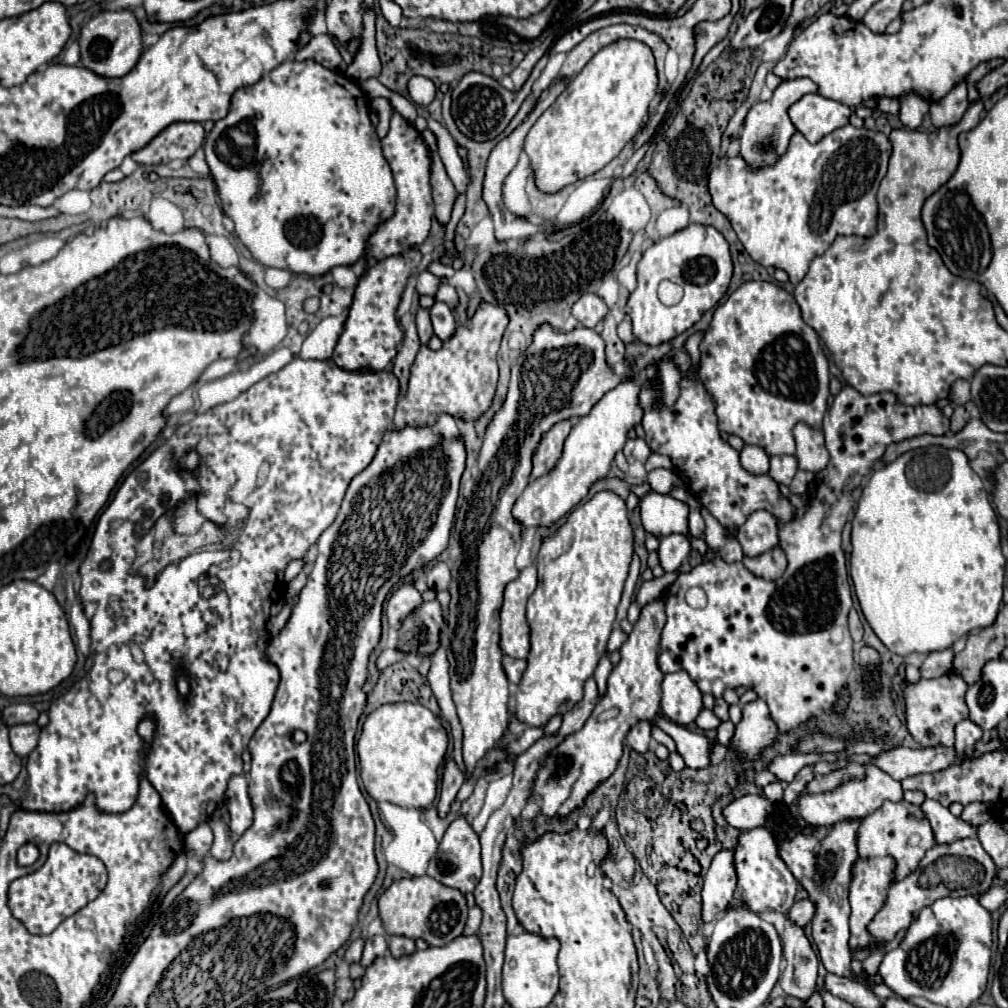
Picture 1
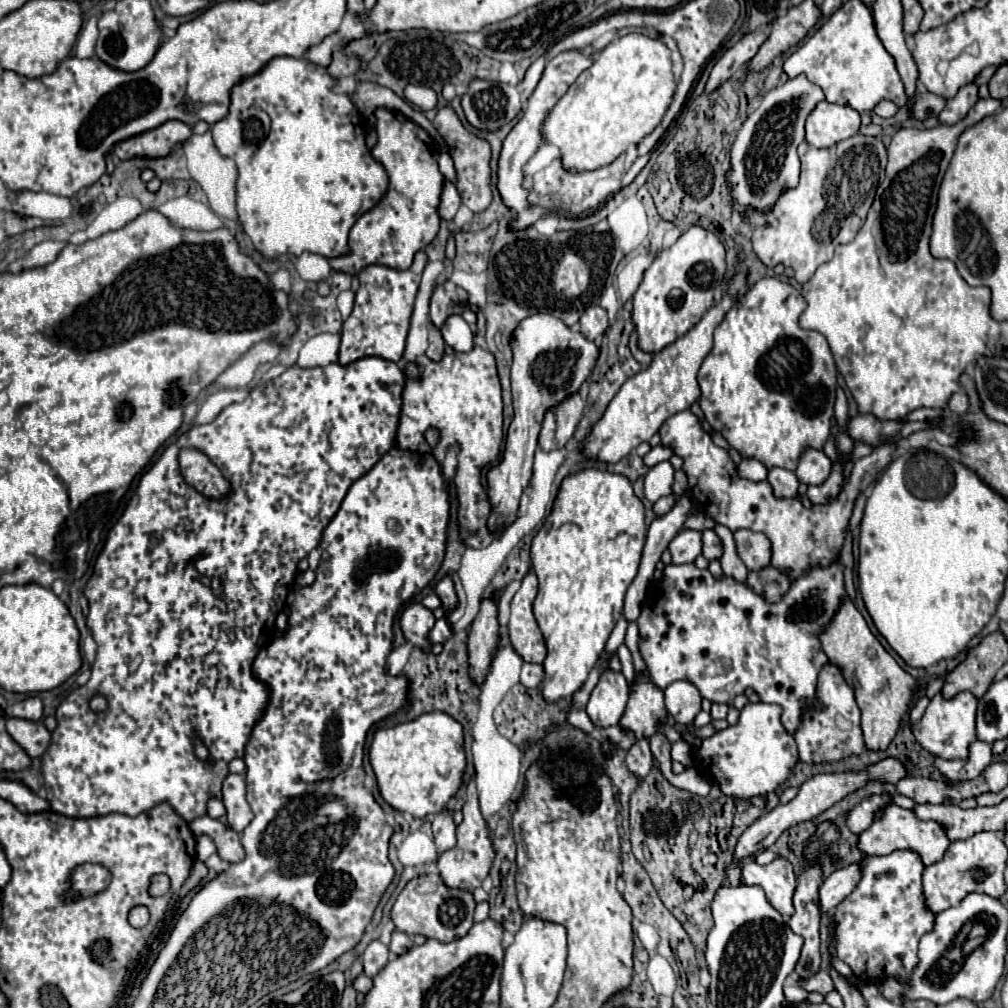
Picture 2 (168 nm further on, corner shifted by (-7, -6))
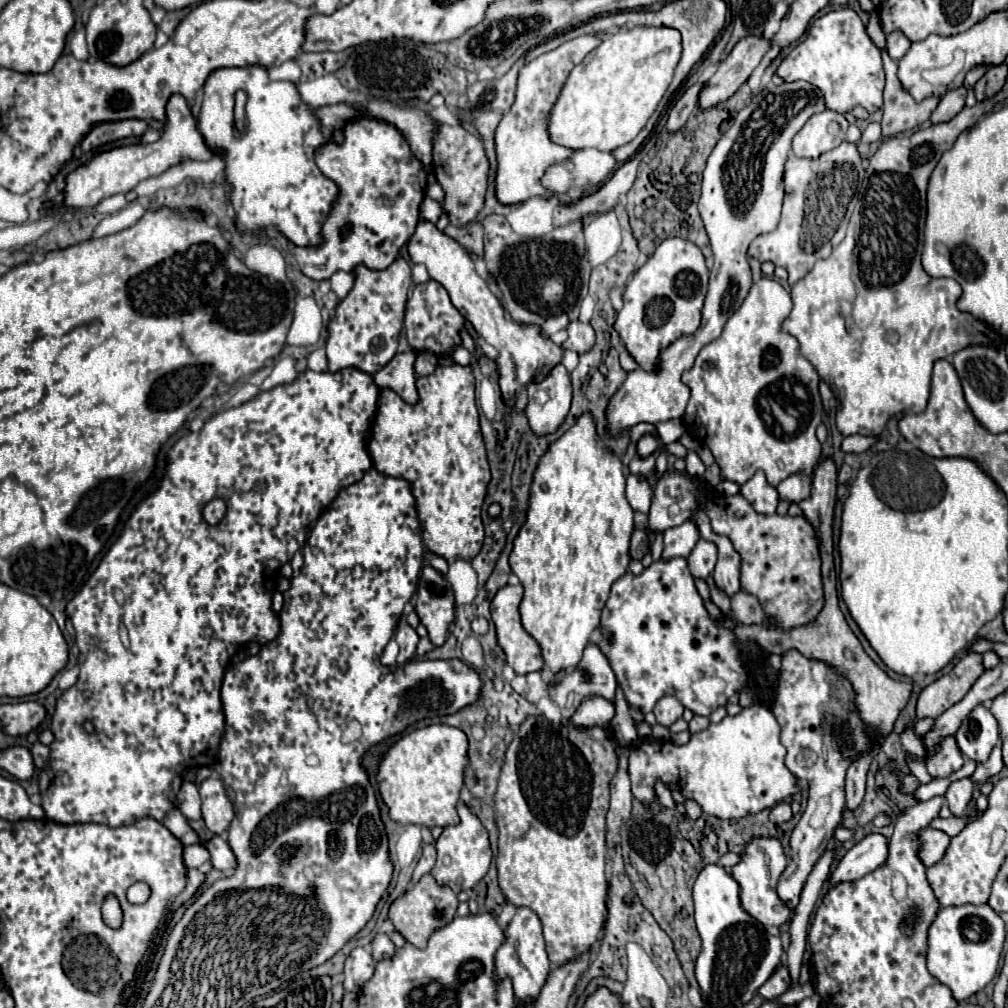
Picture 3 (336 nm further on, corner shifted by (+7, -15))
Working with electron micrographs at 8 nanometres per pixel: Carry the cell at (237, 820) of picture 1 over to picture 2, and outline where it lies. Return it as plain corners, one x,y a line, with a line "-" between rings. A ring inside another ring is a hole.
230,774
222,786
222,802
226,806
228,826
242,832
254,818
246,802
246,778
242,774

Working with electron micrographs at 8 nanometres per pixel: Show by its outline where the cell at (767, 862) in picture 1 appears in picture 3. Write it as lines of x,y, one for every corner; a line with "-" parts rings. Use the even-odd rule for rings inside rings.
752,837
746,843
744,853
740,855
740,863
736,863
732,867
732,877
740,885
740,903
742,903
744,911
748,911
762,925
780,927
792,915
792,911
788,911
788,907
784,907
784,903
780,903
780,897
776,895
776,883
778,883
782,871
786,869
786,865
788,865
788,859
786,859
786,853
784,853
780,839

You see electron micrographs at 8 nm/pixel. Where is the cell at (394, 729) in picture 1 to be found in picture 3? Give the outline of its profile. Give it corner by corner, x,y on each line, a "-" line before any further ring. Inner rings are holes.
428,725
424,729
416,729
394,743
384,755
376,781
384,803
390,809
390,817
396,823
416,823
426,827
448,827
458,823
456,805
460,799
460,791
464,787
464,771
468,767
468,737
462,729
450,725

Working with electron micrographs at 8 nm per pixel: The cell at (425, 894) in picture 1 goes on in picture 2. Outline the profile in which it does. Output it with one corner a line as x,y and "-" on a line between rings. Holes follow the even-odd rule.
426,874
410,880
400,892
398,900
392,906
392,922
396,930
402,930
408,936
422,934
426,938
436,938
440,942
454,942
454,938
462,938
468,934
474,916
476,902
472,892
468,890
450,890
438,874

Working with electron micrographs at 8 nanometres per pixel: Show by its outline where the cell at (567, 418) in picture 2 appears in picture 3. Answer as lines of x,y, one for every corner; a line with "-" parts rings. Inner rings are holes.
558,363
540,383
528,385
526,417
530,429
536,435
554,433
568,415
570,399
572,399
570,375
566,367

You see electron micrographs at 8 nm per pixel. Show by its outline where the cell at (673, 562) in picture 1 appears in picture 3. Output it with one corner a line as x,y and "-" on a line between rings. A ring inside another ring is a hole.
692,519
684,521
678,527
670,527
664,531
664,559
672,557
688,557
696,541
700,539
700,531

